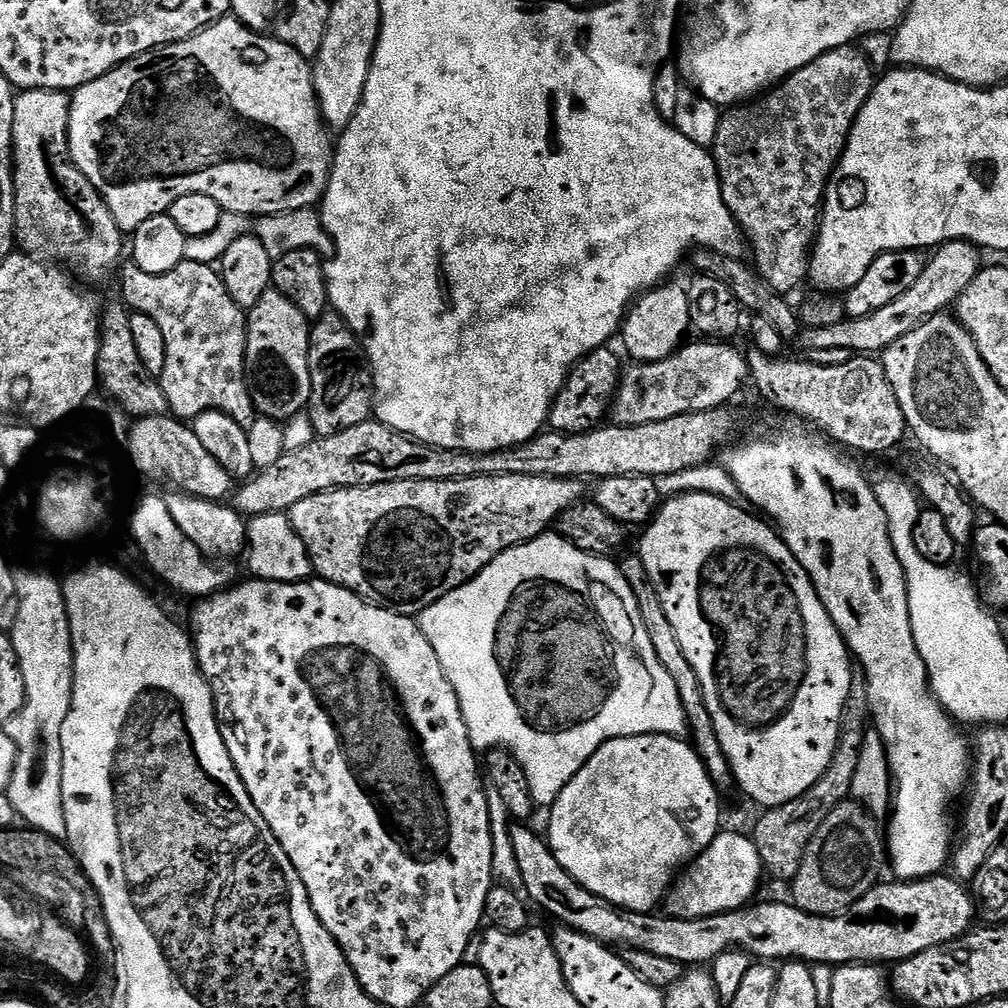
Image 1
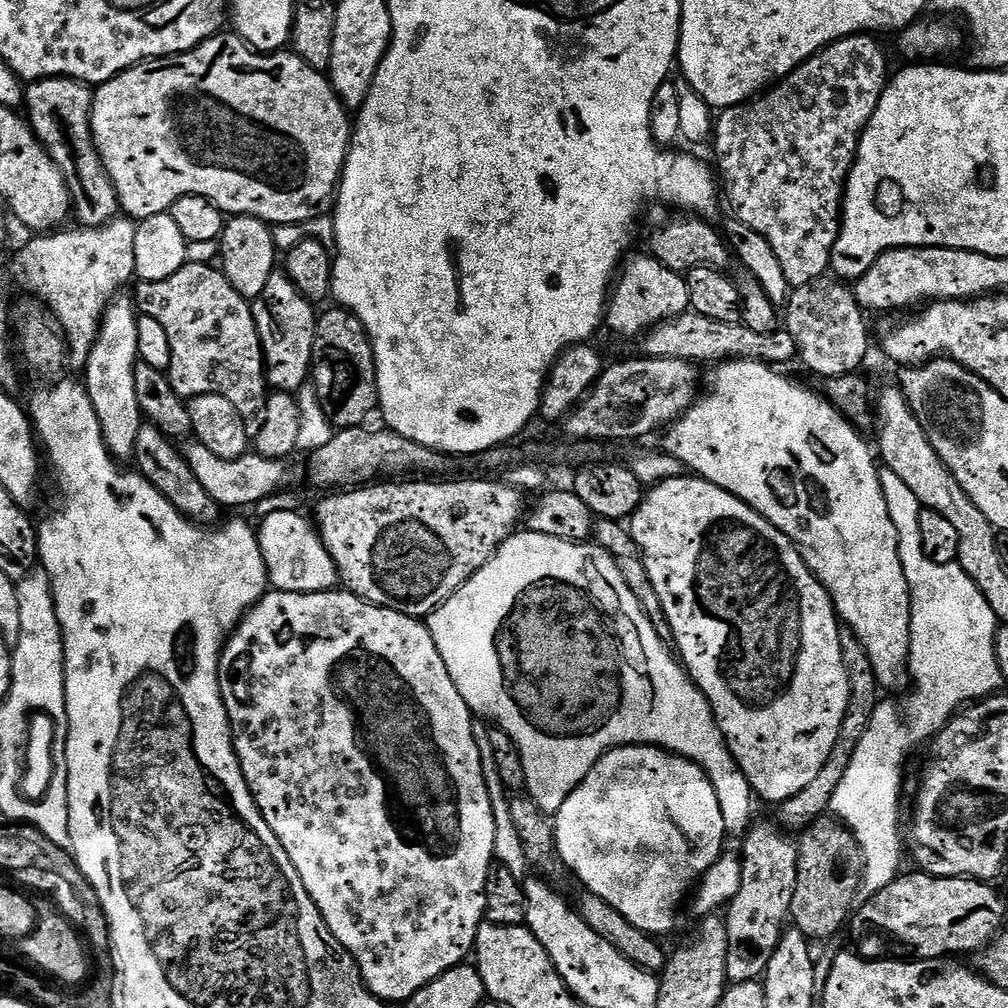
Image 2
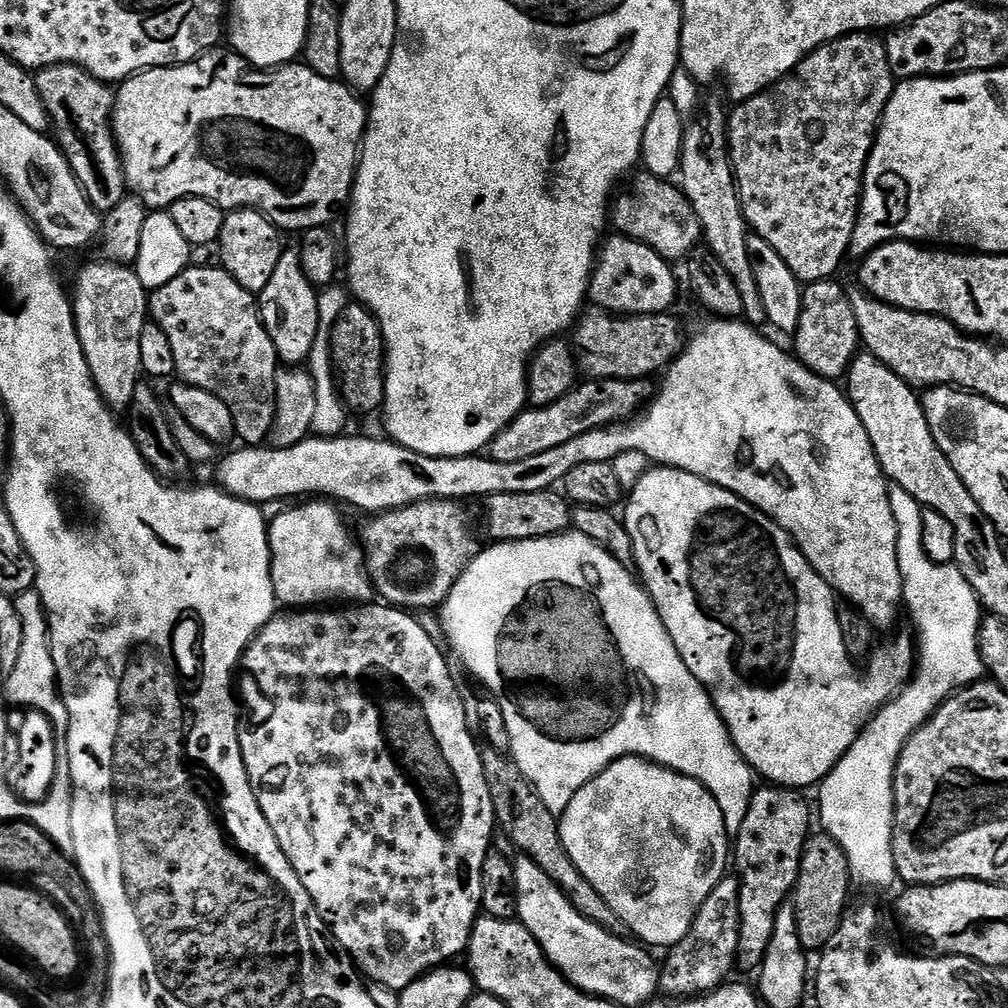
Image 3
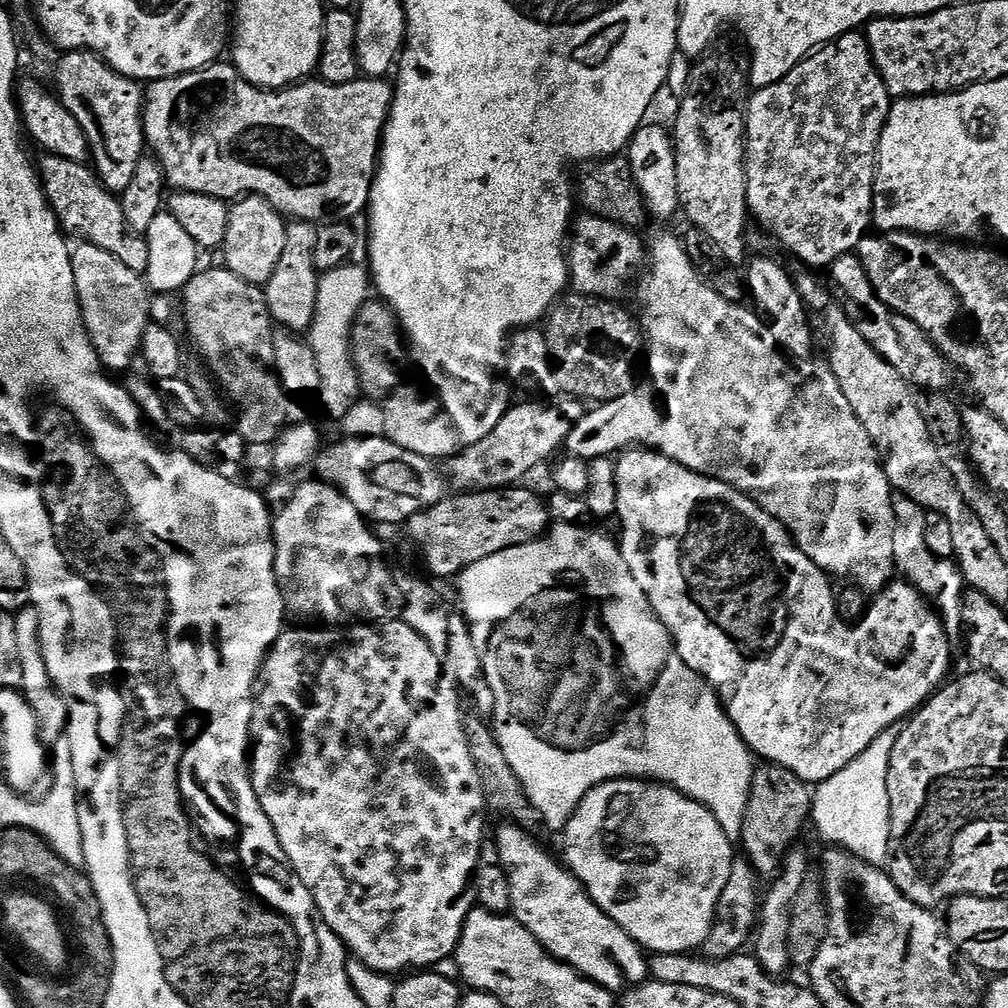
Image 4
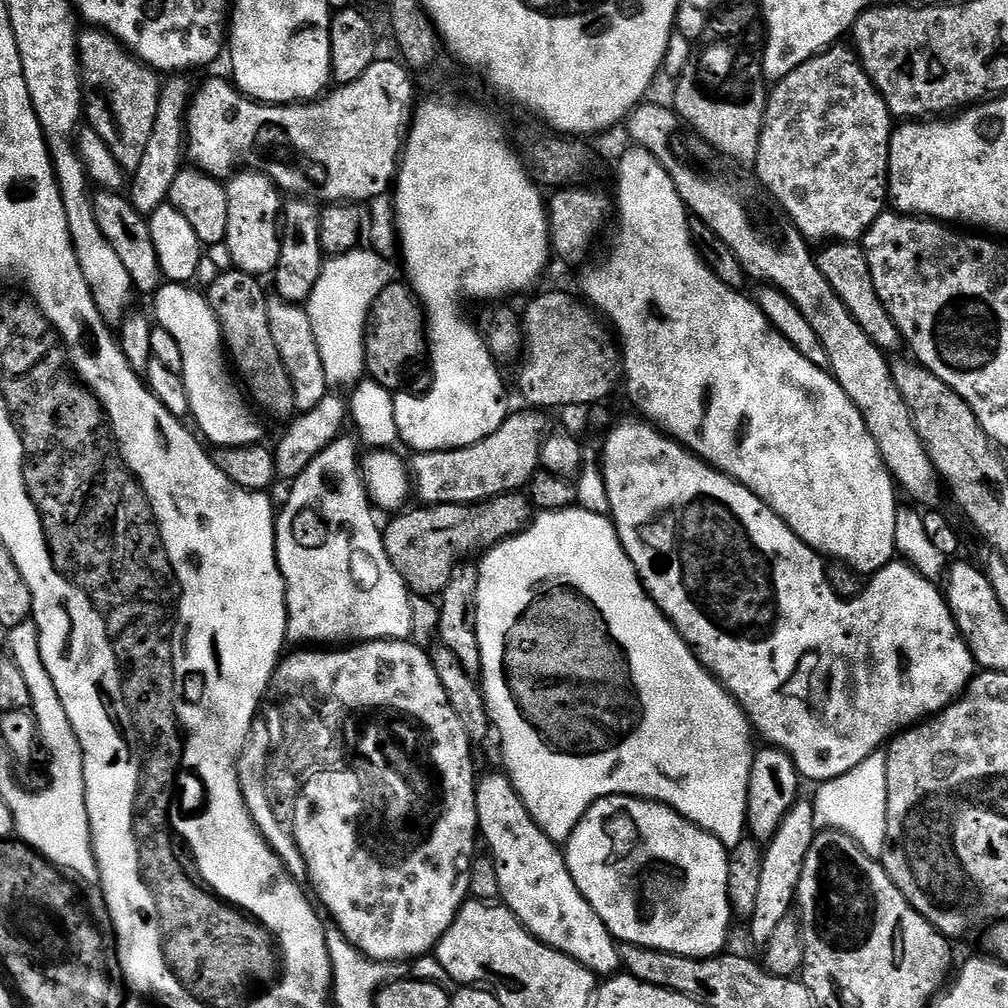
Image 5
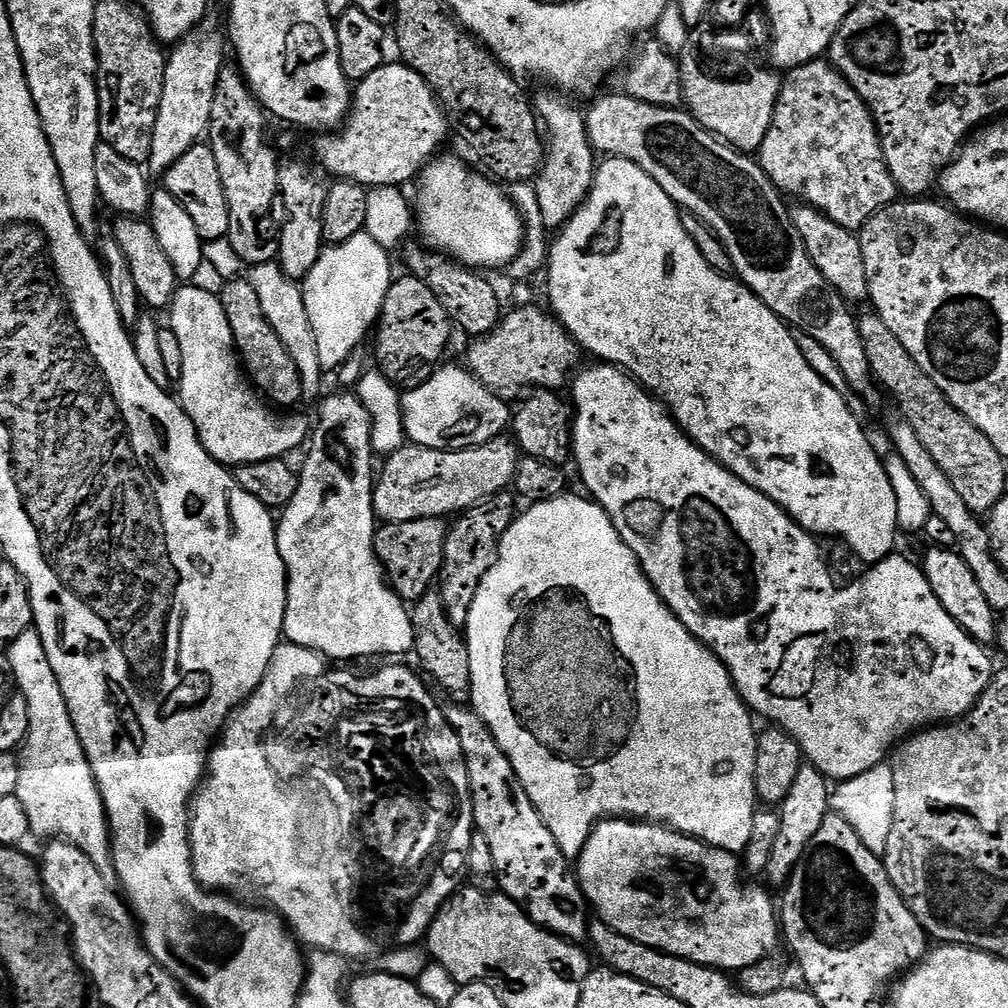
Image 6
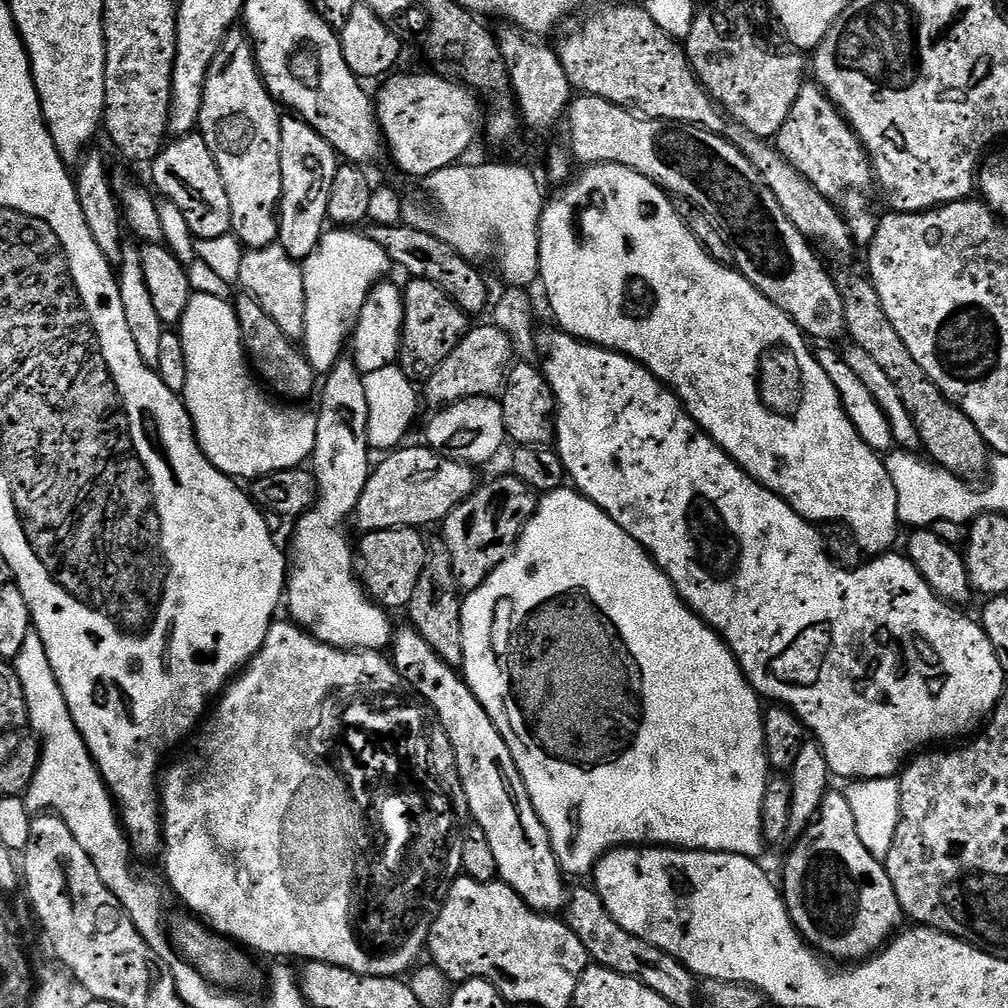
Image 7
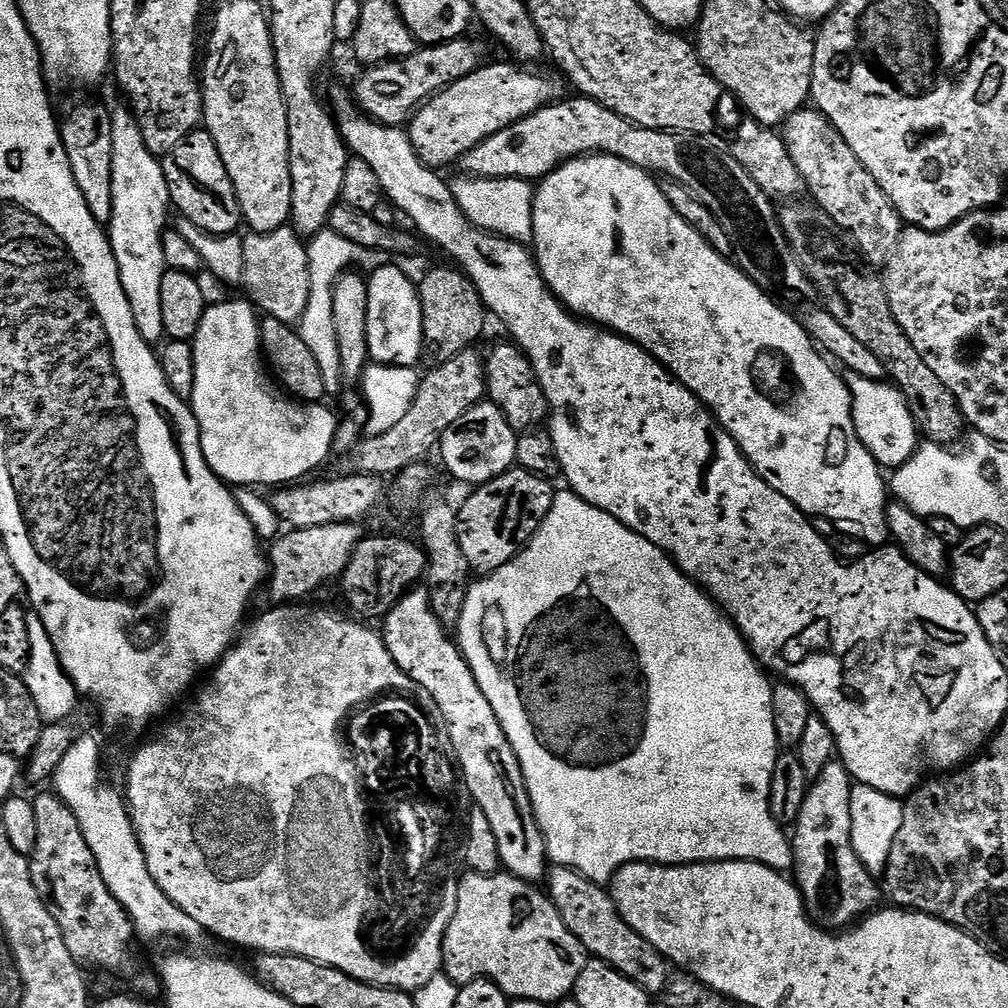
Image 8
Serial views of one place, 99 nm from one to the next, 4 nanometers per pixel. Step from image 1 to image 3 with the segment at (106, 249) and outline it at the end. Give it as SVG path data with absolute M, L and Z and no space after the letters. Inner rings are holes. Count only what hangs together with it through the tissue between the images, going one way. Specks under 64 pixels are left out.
M55 64L39 69L35 78L55 139L84 187L89 202L102 214L112 212L129 191L124 161L120 158L120 149L116 147L110 119L112 108L116 105L115 91L77 64Z

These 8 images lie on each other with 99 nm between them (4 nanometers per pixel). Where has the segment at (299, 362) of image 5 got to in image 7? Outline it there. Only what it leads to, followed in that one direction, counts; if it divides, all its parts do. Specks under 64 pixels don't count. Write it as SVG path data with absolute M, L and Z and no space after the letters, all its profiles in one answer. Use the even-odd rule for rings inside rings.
M279 242L265 248L254 248L243 253L241 258L241 274L238 281L239 287L245 293L252 295L274 318L274 323L282 329L282 334L293 342L303 341L306 330L306 282L304 281L304 269L297 261L286 254Z

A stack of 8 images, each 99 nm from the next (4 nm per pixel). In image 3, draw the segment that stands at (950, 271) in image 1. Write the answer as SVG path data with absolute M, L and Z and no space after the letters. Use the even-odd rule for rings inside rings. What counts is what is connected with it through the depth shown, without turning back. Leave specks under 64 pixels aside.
M604 309L591 311L585 311L577 319L570 336L579 371L585 377L593 380L647 379L650 374L667 369L683 352L686 336L680 332L680 324L671 313L615 316Z

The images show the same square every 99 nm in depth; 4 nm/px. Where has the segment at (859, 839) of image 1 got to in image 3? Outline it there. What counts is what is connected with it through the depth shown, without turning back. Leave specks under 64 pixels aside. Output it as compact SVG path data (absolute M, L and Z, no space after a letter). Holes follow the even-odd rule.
M827 834L816 835L809 835L804 843L796 889L790 897L790 903L794 906L798 918L798 938L804 951L809 954L819 953L830 942L830 938L834 938L849 907L848 891L851 890L852 884L854 885L852 869L848 867L848 859L842 846L838 846L838 842L834 842Z

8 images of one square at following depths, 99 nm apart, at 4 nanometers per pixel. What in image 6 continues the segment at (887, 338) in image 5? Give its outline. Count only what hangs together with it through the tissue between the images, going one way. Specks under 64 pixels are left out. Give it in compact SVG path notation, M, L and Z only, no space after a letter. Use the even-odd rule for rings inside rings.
M803 202L797 203L791 209L792 221L794 226L802 234L806 250L818 266L822 278L836 287L837 292L849 302L855 300L868 300L868 279L866 278L866 266L862 262L862 246L860 245L859 235L853 229L838 226L822 214L817 208L811 208L810 205Z

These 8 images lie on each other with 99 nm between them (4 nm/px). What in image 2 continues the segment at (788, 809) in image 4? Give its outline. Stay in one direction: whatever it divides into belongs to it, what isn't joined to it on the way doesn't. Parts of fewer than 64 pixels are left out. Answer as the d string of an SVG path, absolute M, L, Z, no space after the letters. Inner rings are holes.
M757 819L743 837L744 852L740 856L742 862L742 880L738 894L726 906L726 974L729 985L760 980L766 966L770 966L770 958L774 958L774 950L786 928L794 902L794 886L798 886L798 844L795 839L779 823Z

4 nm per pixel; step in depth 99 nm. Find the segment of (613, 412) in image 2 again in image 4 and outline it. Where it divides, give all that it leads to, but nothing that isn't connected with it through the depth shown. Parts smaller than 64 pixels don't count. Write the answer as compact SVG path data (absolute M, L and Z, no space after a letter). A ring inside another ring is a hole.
M528 398L525 404L513 403L502 418L502 422L498 422L498 426L494 426L494 430L490 430L490 434L486 434L482 442L474 442L469 448L463 448L461 452L456 453L447 461L447 475L453 481L456 479L461 484L459 486L461 489L483 490L519 485L523 481L520 480L523 476L530 475L539 464L546 463L559 448L561 451L567 445L570 430L586 415L585 401L575 398L559 398L560 400L552 400L547 404L544 400L536 399L540 398Z

